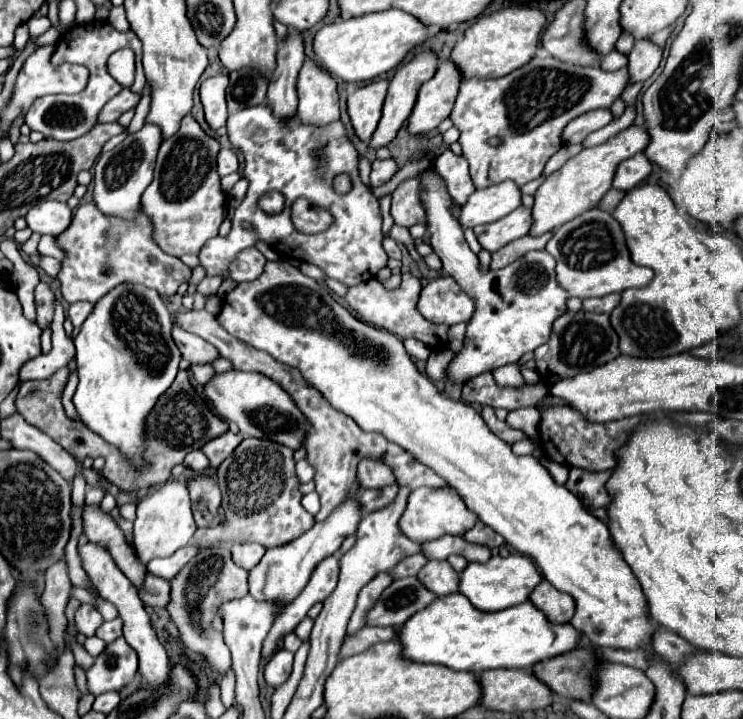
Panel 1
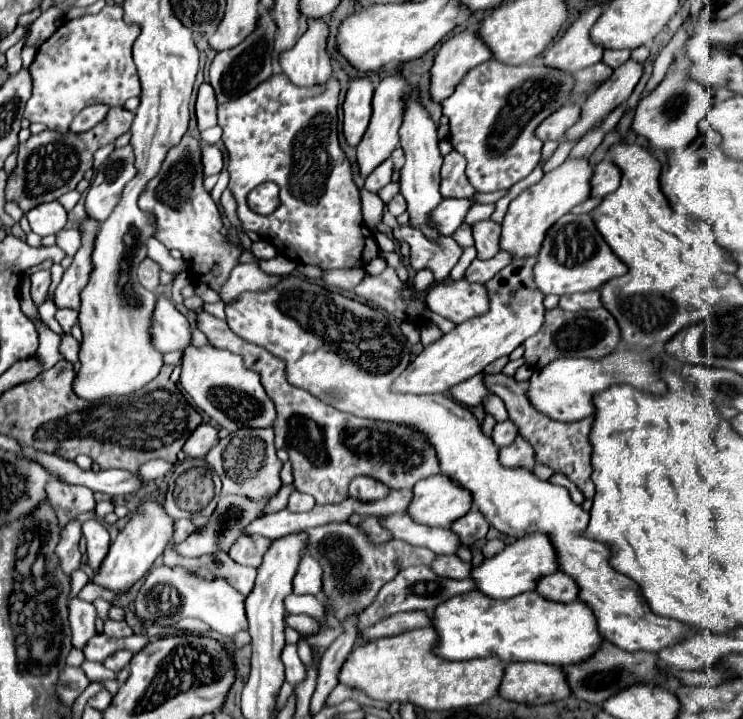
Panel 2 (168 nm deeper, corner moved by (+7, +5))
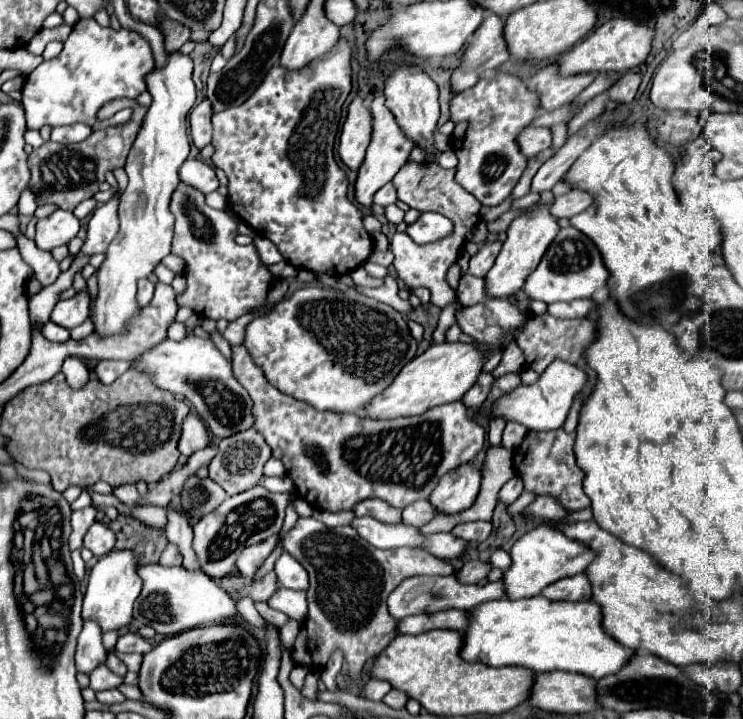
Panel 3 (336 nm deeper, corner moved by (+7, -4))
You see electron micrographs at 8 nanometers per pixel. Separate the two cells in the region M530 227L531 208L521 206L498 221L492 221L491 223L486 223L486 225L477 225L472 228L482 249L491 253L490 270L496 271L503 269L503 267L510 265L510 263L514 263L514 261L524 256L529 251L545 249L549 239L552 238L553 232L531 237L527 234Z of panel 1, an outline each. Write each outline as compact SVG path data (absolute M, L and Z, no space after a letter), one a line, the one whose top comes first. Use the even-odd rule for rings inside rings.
M518 207L498 221L473 227L474 234L482 249L491 254L520 237L525 237L531 227L531 208Z
M553 232L545 233L536 237L525 235L516 241L507 243L497 253L491 254L489 269L492 271L503 269L506 265L514 263L517 259L524 256L529 251L545 249L548 241L552 238Z

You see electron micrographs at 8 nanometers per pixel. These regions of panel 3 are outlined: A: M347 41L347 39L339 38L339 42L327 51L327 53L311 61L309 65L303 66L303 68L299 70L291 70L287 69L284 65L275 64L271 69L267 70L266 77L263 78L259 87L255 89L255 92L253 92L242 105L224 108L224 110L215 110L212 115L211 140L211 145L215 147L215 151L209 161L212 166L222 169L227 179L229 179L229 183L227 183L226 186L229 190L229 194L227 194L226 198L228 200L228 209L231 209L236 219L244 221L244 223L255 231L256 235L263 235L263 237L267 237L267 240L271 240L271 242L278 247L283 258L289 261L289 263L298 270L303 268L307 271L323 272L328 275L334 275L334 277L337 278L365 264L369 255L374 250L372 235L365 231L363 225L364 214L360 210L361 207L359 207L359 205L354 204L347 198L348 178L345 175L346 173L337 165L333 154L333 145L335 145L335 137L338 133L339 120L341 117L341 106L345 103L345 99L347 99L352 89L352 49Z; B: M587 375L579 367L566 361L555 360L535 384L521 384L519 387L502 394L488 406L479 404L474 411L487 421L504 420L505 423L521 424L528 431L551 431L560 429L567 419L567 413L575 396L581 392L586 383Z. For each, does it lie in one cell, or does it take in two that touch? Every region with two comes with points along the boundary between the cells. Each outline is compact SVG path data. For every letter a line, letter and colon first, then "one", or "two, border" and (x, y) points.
A: one
B: one

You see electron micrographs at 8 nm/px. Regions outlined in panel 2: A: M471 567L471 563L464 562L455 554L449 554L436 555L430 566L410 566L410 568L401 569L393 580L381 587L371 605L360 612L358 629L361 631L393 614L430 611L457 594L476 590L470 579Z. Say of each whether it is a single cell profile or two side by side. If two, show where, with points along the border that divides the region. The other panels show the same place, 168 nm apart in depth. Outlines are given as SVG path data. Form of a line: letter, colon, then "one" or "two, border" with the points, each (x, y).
A: two, border (430, 566), (430, 569), (439, 576), (451, 579), (469, 578)

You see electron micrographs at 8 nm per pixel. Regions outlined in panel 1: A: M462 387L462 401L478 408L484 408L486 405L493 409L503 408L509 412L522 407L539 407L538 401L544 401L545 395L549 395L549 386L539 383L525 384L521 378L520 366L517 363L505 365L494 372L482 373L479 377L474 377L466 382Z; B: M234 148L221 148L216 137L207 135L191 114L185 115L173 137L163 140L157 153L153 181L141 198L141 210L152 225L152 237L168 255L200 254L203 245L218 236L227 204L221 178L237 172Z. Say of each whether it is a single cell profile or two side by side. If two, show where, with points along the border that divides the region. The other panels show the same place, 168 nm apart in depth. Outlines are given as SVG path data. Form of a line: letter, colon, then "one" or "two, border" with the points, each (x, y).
A: two, border (492, 372), (493, 379), (500, 386), (516, 387), (525, 384)
B: two, border (220, 147), (216, 156), (216, 171), (220, 178)

